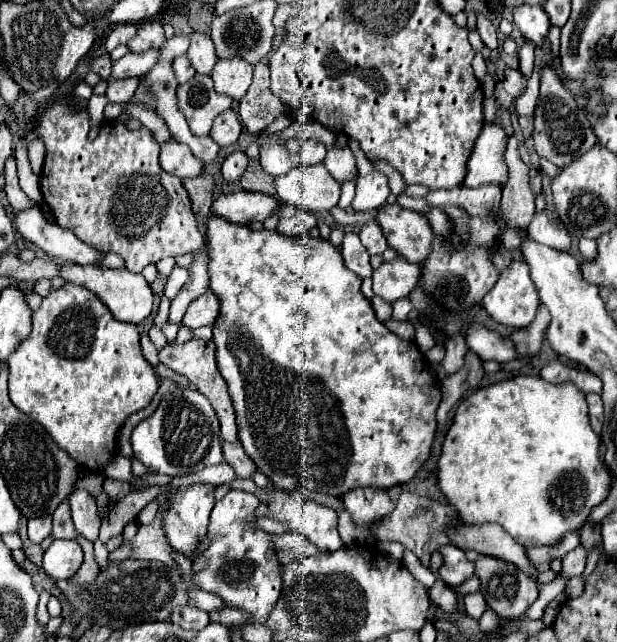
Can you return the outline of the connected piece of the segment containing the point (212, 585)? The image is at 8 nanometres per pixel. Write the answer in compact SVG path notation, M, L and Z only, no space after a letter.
M228 491L226 497L214 505L210 515L208 537L212 543L192 561L192 565L196 571L194 581L200 589L222 597L228 607L248 611L260 623L276 605L282 581L278 555L270 545L270 535L250 529L256 507L258 499L252 493Z

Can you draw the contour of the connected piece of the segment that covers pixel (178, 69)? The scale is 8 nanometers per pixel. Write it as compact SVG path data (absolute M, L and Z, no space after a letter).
M182 55L182 57L178 57L178 59L174 61L174 73L176 73L176 81L178 81L178 83L186 83L188 79L192 79L192 77L196 75L196 71L194 71L194 67L188 63L186 55Z

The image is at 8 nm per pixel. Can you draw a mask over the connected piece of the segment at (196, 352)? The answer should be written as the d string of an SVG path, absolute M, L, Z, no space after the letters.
M190 339L188 343L176 347L176 345L166 345L162 351L160 351L160 361L170 367L172 371L184 375L190 385L194 389L198 389L204 397L208 397L208 401L212 403L218 419L220 419L220 427L222 427L222 441L224 443L236 443L238 437L238 429L236 429L236 415L234 415L234 407L232 407L232 401L230 401L230 395L228 395L228 387L226 387L226 381L222 379L218 367L216 367L216 359L214 359L214 345L212 341L198 341L198 339Z

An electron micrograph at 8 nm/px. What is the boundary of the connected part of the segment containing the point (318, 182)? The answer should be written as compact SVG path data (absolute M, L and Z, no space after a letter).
M324 163L298 165L282 177L274 179L276 197L284 205L296 205L312 213L326 213L336 207L340 183L332 179Z

